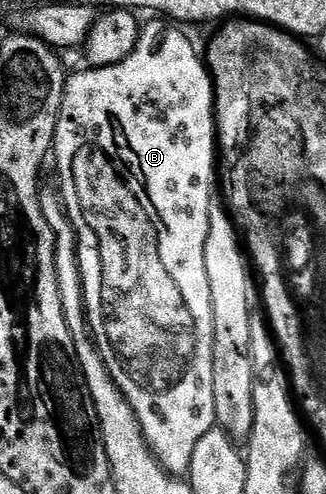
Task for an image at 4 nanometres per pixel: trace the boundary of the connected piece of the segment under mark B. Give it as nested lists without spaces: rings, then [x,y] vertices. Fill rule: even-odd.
[[[151,18],[151,20],[142,25],[139,30],[137,44],[133,50],[133,54],[129,54],[129,58],[125,58],[121,62],[117,62],[113,66],[105,66],[104,68],[87,68],[79,72],[76,76],[68,75],[63,85],[63,105],[59,111],[59,121],[57,122],[57,130],[55,131],[55,143],[53,145],[53,161],[55,160],[55,168],[59,171],[59,188],[63,207],[67,210],[67,216],[71,219],[71,224],[75,227],[75,238],[79,246],[79,269],[81,270],[81,278],[83,279],[83,301],[87,307],[87,327],[90,328],[92,337],[95,341],[96,348],[99,349],[101,358],[105,362],[105,366],[111,380],[121,390],[121,394],[127,402],[141,430],[143,437],[147,439],[147,444],[151,448],[151,453],[157,458],[157,462],[167,472],[171,473],[176,478],[183,478],[190,473],[191,470],[191,455],[197,446],[197,442],[201,442],[201,438],[205,438],[205,434],[209,434],[211,429],[216,427],[215,423],[215,407],[213,406],[213,302],[209,294],[209,274],[205,274],[205,238],[209,238],[209,206],[213,199],[211,187],[216,187],[217,184],[217,137],[215,134],[215,85],[211,83],[211,74],[207,71],[207,66],[202,55],[195,53],[195,48],[191,45],[191,40],[186,36],[182,27],[176,26],[174,23],[168,22],[163,18]]]

